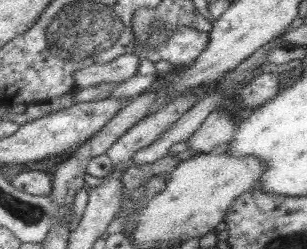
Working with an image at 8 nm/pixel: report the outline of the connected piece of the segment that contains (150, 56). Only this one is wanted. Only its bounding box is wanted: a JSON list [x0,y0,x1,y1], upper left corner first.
[143,27,208,70]

